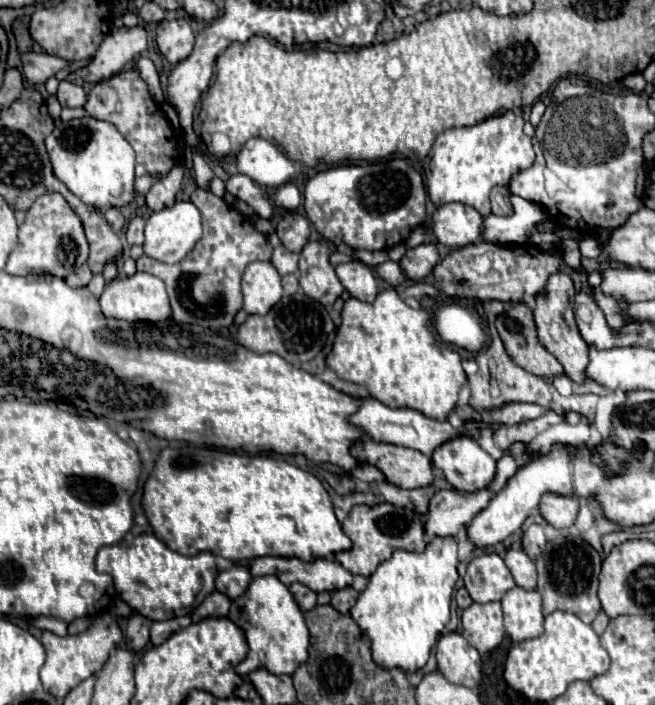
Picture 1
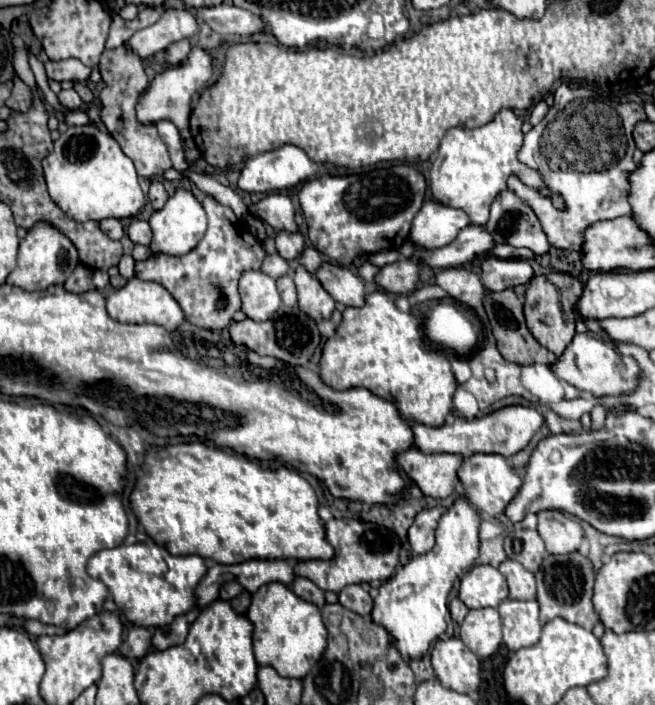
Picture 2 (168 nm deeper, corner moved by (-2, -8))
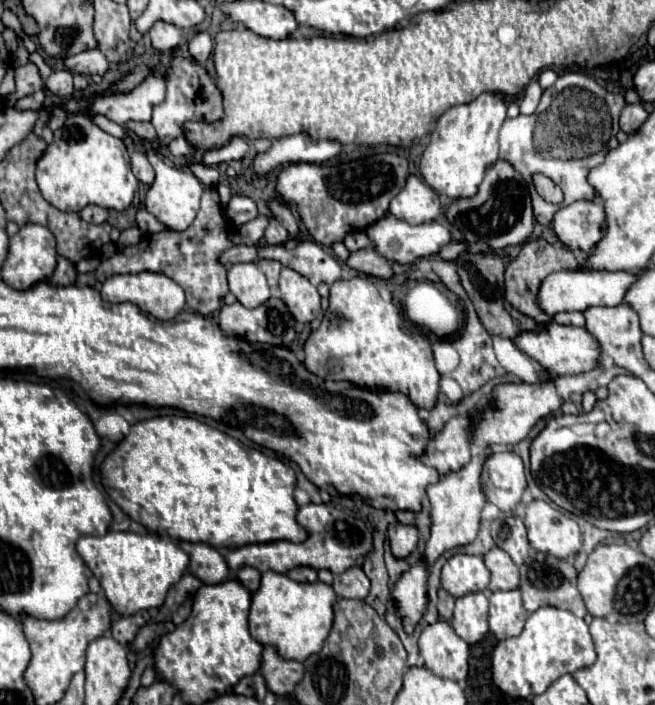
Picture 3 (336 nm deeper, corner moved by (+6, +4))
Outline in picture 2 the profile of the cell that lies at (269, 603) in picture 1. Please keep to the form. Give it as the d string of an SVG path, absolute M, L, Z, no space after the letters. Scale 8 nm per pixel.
M280 582L264 584L252 594L246 618L254 624L254 656L258 666L272 666L284 678L304 678L312 664L320 660L326 644L326 628L320 610L300 600L290 588Z

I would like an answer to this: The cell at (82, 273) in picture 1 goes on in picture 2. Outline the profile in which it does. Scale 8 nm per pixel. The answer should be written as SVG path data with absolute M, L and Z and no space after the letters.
M78 266L76 272L72 272L72 276L66 280L64 284L66 290L70 292L86 292L92 288L92 270L88 266Z

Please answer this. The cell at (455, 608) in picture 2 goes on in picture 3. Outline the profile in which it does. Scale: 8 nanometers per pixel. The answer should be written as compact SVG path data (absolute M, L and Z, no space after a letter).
M440 588L438 590L438 614L440 614L440 618L450 620L452 610L454 610L454 598L444 588Z

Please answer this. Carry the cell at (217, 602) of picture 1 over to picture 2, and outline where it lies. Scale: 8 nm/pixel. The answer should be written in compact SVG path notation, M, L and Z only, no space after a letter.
M246 590L240 596L236 596L236 598L230 600L230 606L232 606L232 610L236 614L244 614L248 610L248 604L250 604L250 594Z

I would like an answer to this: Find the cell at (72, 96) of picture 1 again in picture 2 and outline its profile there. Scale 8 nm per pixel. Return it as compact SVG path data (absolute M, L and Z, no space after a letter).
M72 88L70 90L62 90L58 94L58 100L60 100L62 106L66 106L70 110L80 110L82 108L82 100L80 100L80 96Z

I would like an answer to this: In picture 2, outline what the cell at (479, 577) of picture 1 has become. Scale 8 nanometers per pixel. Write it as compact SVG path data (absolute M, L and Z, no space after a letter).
M474 566L462 576L458 598L468 608L498 608L508 598L506 578L494 566Z

